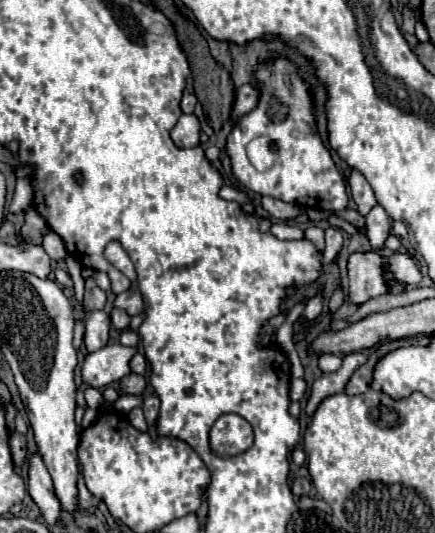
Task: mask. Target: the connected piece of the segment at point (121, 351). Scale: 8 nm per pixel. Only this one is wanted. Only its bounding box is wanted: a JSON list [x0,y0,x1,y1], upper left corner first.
[82,344,138,390]

